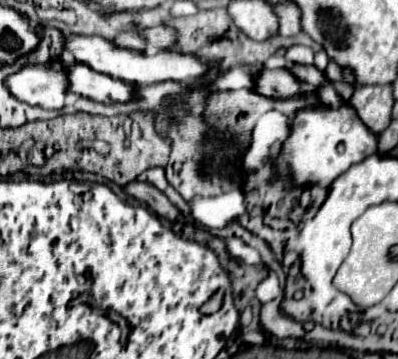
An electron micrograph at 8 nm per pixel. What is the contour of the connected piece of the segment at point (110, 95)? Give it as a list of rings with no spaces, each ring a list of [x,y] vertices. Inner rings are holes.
[[[63,56],[49,62],[49,66],[61,66],[67,74],[69,90],[87,98],[93,98],[97,102],[127,102],[131,98],[131,86],[109,78],[107,74],[97,74],[95,70],[89,70],[89,66],[75,62],[75,60],[63,60]]]

